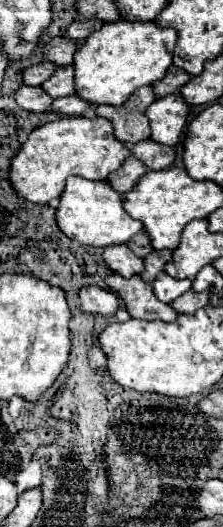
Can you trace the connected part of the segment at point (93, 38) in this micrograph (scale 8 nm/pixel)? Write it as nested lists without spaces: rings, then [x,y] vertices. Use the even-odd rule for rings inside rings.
[[[117,20],[117,22],[105,22],[99,32],[93,32],[75,52],[75,84],[77,94],[83,100],[89,100],[93,104],[123,104],[137,88],[153,84],[161,80],[167,74],[167,68],[173,64],[173,48],[177,42],[177,30],[175,28],[161,28],[155,22],[143,22],[143,20]]]

